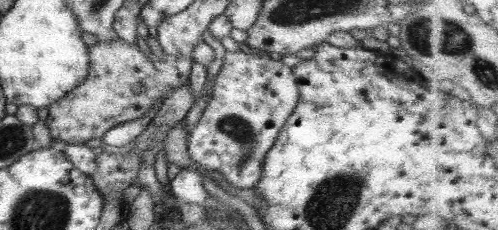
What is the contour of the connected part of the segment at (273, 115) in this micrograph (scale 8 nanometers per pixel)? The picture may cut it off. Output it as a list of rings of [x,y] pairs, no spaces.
[[[243,51],[238,53],[225,52],[224,54],[224,65],[221,66],[220,73],[218,73],[213,81],[212,95],[208,99],[208,105],[204,108],[204,111],[199,116],[199,119],[194,124],[192,130],[188,132],[186,139],[186,149],[189,158],[192,160],[192,164],[196,164],[196,170],[199,175],[207,175],[206,172],[209,170],[215,170],[219,172],[221,176],[227,181],[229,186],[233,188],[239,188],[239,190],[247,190],[247,188],[253,188],[256,185],[257,179],[261,174],[262,162],[264,160],[264,154],[273,146],[273,142],[277,138],[279,129],[285,124],[289,115],[293,112],[294,106],[298,101],[298,90],[296,82],[291,73],[289,67],[283,65],[281,61],[270,59],[267,54],[245,54]]]

